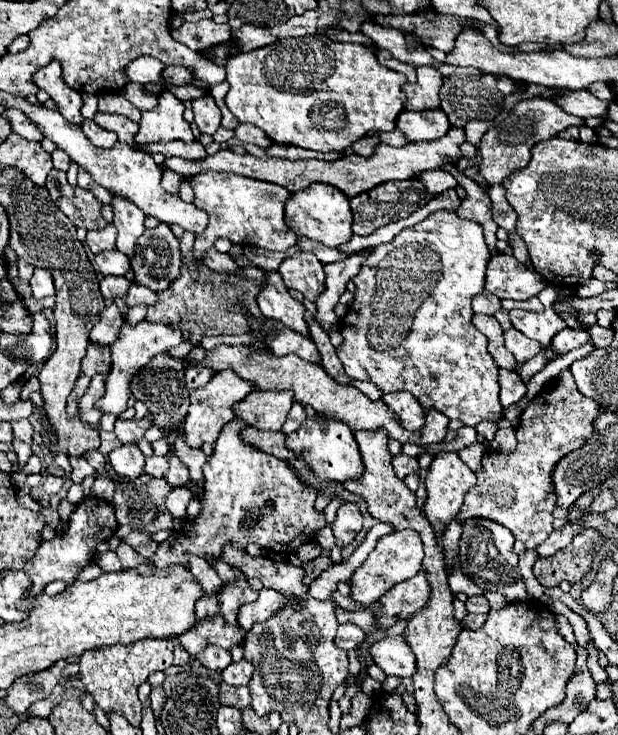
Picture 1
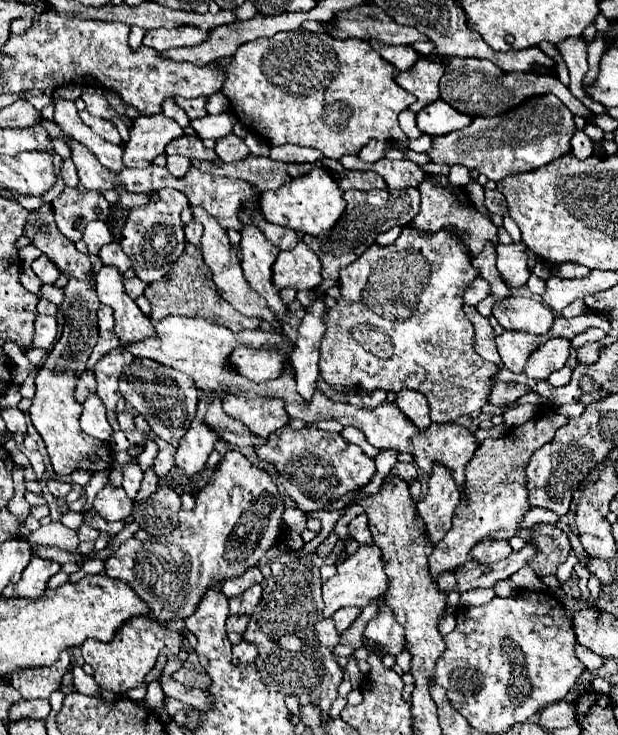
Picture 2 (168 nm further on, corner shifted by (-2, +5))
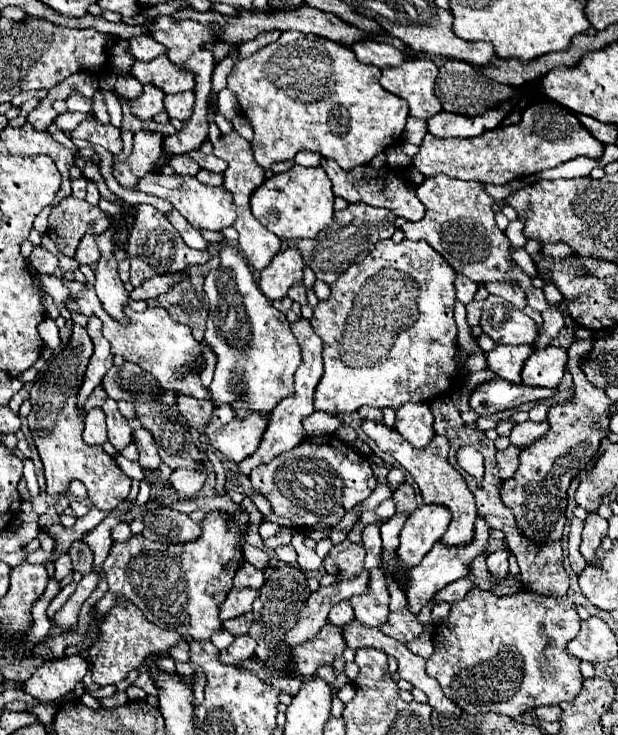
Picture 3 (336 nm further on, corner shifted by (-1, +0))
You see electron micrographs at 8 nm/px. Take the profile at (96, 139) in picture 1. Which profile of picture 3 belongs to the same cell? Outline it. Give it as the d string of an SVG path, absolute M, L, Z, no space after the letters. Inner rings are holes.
M95 118L83 120L73 132L73 138L81 138L87 140L91 144L99 144L103 148L107 148L111 154L121 154L123 152L123 144L121 144L121 130L115 128L113 124L101 124Z

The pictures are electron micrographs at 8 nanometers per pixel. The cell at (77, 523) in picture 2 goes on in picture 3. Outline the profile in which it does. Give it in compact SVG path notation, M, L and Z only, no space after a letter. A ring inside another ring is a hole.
M55 547L49 552L38 549L35 552L28 554L26 562L31 564L45 564L53 559L54 554Z

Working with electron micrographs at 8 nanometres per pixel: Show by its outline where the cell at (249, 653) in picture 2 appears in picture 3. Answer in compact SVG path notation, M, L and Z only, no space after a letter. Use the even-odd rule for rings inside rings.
M249 634L235 636L233 644L219 652L219 662L239 664L239 662L243 662L243 660L247 660L247 658L251 658L255 654L255 646L257 646L257 642Z

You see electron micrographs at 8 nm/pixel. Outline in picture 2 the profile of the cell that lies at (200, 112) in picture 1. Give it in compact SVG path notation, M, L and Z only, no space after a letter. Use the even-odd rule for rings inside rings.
M196 97L196 99L180 99L180 107L188 113L190 119L202 119L206 117L206 101L208 97Z

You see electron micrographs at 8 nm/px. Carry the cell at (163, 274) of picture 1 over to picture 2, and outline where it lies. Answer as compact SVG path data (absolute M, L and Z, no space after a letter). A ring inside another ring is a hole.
M160 189L158 195L160 199L150 201L148 207L130 211L128 221L122 229L122 237L120 237L124 253L134 263L132 269L136 277L140 277L146 283L156 283L162 277L166 277L166 273L170 273L170 267L174 267L176 259L182 255L184 243L186 243L184 225L180 221L180 211L188 207L186 195L178 189Z

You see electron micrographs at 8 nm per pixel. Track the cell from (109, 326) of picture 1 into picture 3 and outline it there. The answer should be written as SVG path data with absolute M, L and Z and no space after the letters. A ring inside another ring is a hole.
M95 316L89 318L87 332L91 336L91 340L93 340L95 352L93 352L93 356L89 360L89 366L87 366L85 376L83 376L83 384L81 384L79 394L77 394L77 406L79 406L81 412L83 412L85 400L93 392L93 388L101 384L101 378L105 376L105 372L113 366L113 354L109 352L109 342L103 338L103 334L101 334L101 322Z

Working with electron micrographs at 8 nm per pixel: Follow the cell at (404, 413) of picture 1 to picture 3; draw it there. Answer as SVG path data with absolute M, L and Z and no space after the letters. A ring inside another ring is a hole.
M403 404L397 410L395 428L413 448L425 448L435 436L433 412L427 404Z

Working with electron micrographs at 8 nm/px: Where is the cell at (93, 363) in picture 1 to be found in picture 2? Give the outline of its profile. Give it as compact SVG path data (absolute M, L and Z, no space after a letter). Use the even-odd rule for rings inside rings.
M112 349L110 353L106 353L106 357L102 357L96 367L94 367L94 375L98 381L98 397L104 401L106 405L106 413L108 413L108 421L114 427L114 431L118 431L118 423L116 423L116 413L114 407L118 403L118 399L122 397L118 393L118 381L122 375L124 365L132 363L132 355L126 349Z

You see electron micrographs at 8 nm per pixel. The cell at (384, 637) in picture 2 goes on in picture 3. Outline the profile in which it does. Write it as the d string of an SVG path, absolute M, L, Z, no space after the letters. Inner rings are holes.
M381 568L369 570L369 592L353 596L349 602L355 610L355 620L365 626L379 626L387 622L389 616L389 592L385 588L385 576Z

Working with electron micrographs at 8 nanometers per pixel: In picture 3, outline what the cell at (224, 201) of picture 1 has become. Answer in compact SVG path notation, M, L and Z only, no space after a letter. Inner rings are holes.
M147 174L145 178L139 180L135 190L141 190L145 194L153 194L153 196L159 196L159 198L167 200L197 230L223 230L227 226L233 226L233 222L235 222L235 206L233 206L231 194L223 186L217 186L217 188L215 186L205 186L195 176Z

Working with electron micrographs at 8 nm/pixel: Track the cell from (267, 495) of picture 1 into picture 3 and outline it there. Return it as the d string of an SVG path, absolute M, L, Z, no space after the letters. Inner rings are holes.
M211 512L201 522L203 534L187 544L159 544L147 540L143 534L133 534L127 542L113 542L105 560L105 574L109 580L109 592L105 602L97 602L99 614L107 614L119 594L125 594L143 614L159 628L177 630L191 640L209 640L223 622L219 618L219 606L225 594L233 586L235 570L243 560L239 546L245 532L241 532L237 520L227 520L223 512Z

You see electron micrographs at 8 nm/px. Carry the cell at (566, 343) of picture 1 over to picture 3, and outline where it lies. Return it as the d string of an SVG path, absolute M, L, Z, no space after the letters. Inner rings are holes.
M549 346L545 350L537 350L525 362L521 378L525 386L541 386L555 388L565 372L567 350L561 346Z

